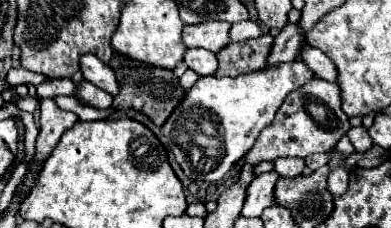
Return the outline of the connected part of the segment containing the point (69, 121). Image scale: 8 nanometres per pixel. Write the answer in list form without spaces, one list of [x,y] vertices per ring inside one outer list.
[[[42,99],[40,101],[40,133],[38,133],[34,157],[30,163],[42,165],[48,159],[48,155],[52,153],[52,149],[56,147],[62,133],[66,129],[74,127],[76,121],[78,121],[78,117],[74,113],[58,109],[52,99]]]

